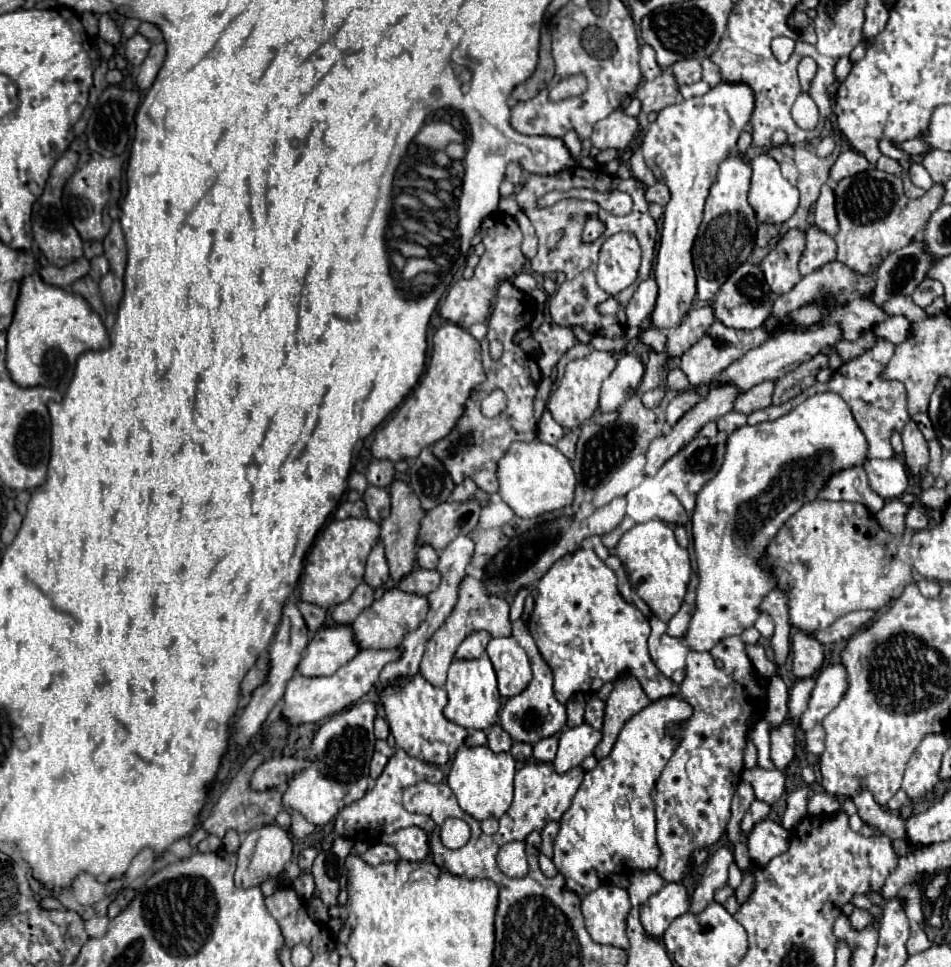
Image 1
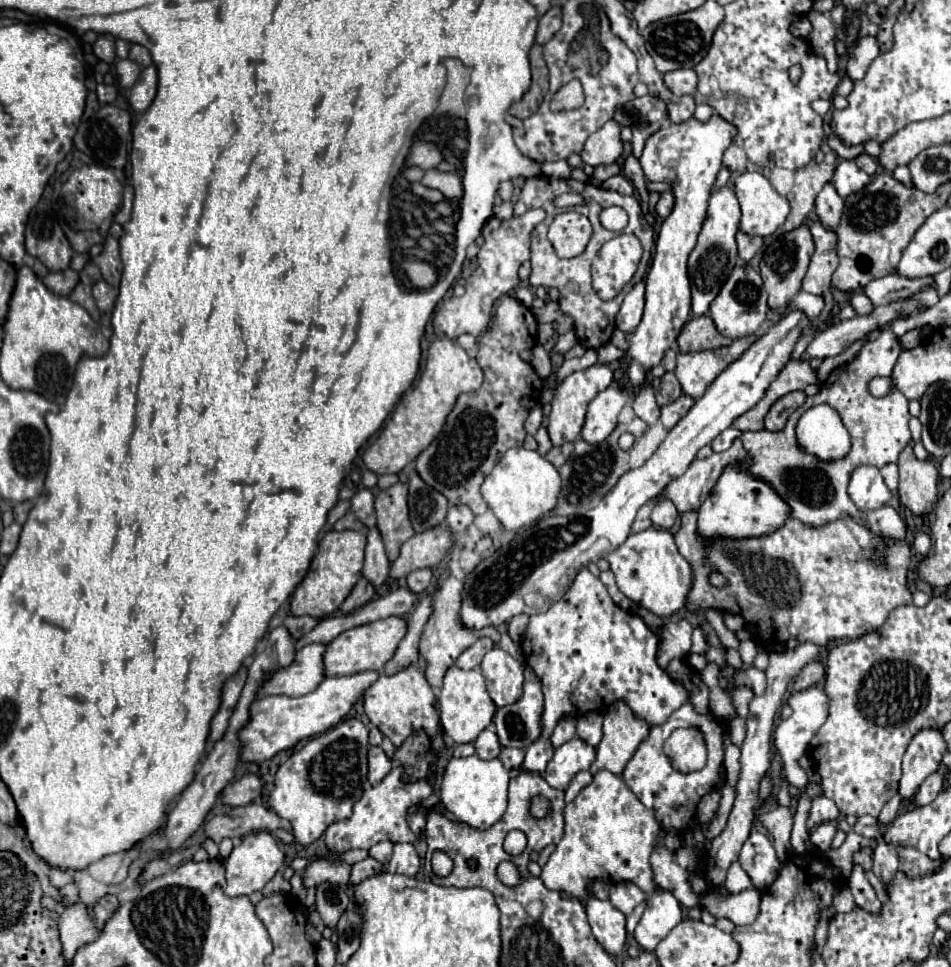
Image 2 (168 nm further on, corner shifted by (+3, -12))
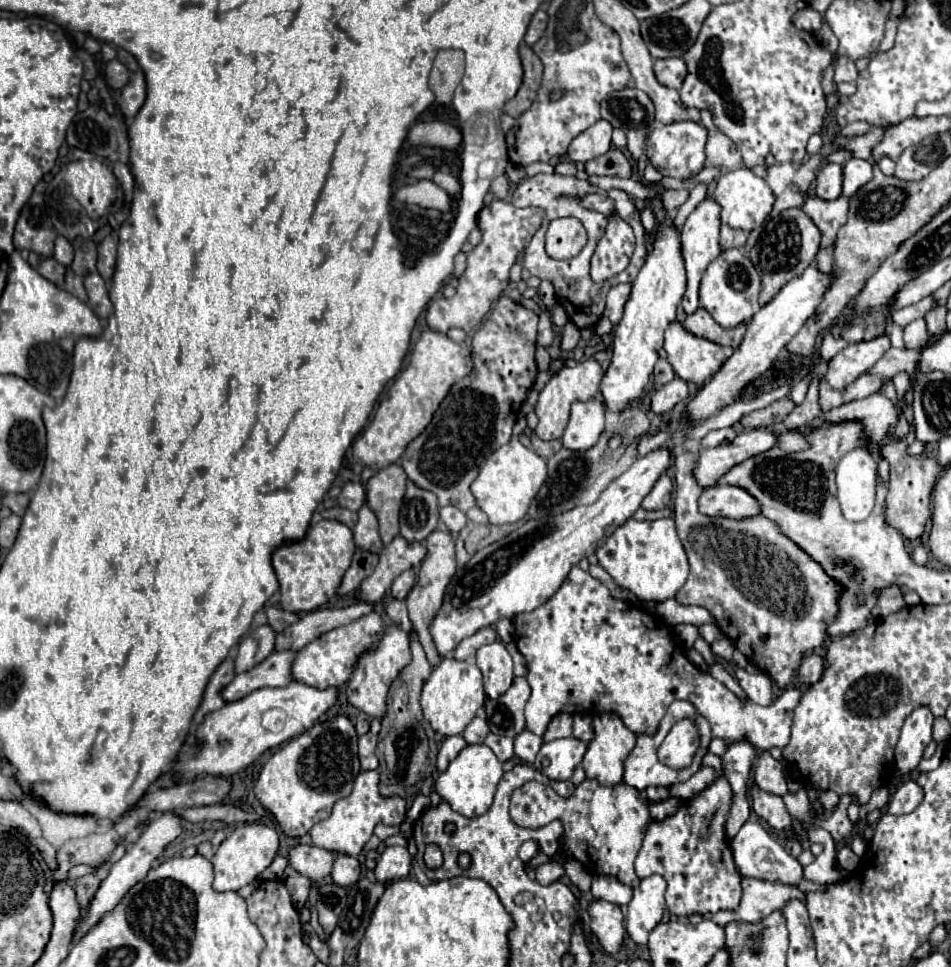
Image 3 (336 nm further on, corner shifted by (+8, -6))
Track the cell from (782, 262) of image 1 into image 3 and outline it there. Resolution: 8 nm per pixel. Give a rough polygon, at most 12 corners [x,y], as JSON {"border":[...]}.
{"border":[[791,208],[765,224],[753,260],[765,306],[815,262],[819,230]]}

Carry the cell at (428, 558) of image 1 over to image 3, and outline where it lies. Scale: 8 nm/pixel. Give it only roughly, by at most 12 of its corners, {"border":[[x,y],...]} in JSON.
{"border":[[405,570],[395,578],[391,594],[405,600],[415,584],[415,570]]}

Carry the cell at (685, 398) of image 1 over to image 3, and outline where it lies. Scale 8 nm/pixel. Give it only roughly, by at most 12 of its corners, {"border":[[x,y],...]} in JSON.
{"border":[[681,378],[653,394],[651,410],[667,414],[687,398],[687,382]]}

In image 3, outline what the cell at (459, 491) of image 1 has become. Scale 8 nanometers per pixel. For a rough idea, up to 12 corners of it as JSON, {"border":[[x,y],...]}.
{"border":[[455,506],[439,508],[439,518],[451,532],[459,532],[467,516]]}

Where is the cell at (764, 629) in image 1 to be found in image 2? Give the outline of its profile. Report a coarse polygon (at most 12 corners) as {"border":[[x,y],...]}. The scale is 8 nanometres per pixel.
{"border":[[742,668],[744,684],[752,686],[756,696],[766,690],[766,676],[756,668]]}

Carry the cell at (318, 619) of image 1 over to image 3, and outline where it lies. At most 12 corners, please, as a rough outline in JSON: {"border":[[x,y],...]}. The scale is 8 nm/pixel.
{"border":[[273,606],[265,608],[269,624],[275,632],[297,622],[295,612]]}

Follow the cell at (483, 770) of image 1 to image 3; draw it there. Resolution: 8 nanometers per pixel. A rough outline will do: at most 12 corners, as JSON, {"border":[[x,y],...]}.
{"border":[[485,744],[463,748],[435,780],[455,812],[489,810],[503,768]]}

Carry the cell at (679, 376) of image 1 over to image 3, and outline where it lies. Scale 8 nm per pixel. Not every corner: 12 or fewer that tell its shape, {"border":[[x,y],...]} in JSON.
{"border":[[659,358],[653,372],[653,388],[675,378],[671,364]]}

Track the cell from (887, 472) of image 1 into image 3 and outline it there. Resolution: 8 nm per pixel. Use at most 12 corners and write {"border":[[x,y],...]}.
{"border":[[863,448],[837,464],[837,498],[847,520],[875,504],[877,462]]}

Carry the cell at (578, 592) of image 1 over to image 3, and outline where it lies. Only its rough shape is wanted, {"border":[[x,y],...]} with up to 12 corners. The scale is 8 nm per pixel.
{"border":[[573,566],[515,616],[527,730],[615,712],[655,734],[689,700],[713,736],[791,742],[803,692],[739,700]]}

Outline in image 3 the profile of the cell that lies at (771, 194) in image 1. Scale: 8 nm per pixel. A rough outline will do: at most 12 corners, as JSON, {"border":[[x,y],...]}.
{"border":[[749,168],[725,172],[713,198],[721,222],[759,228],[775,204]]}

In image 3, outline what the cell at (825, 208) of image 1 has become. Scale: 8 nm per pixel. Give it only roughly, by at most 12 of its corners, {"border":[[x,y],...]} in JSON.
{"border":[[825,164],[817,174],[817,196],[841,196],[841,166]]}

